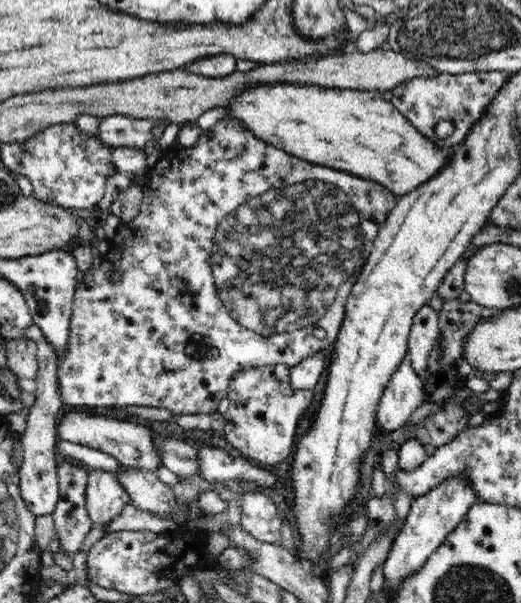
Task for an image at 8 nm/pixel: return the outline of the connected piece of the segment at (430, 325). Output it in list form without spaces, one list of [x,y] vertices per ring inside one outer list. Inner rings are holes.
[[[429,304],[415,312],[409,334],[408,353],[414,373],[425,380],[427,360],[438,334],[438,313]]]

